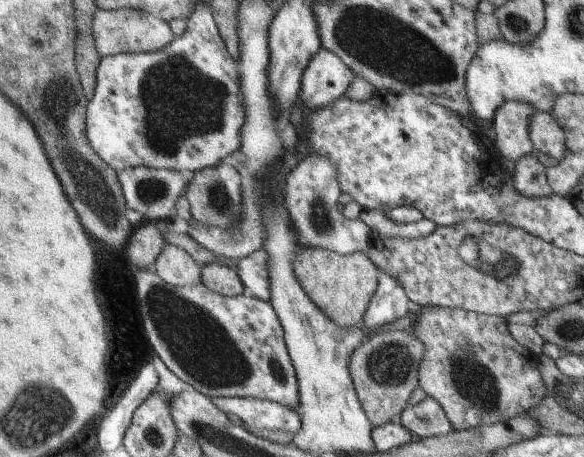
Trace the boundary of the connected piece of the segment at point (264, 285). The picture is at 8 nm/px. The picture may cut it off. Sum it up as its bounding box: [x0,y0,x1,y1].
[238,249,270,302]

